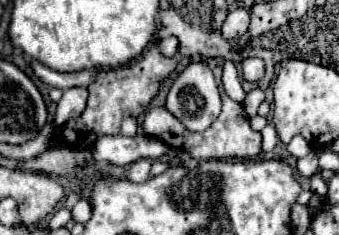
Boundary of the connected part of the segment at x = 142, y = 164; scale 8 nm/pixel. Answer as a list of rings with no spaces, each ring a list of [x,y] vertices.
[[[143,158],[133,162],[129,166],[129,180],[131,182],[145,182],[149,178],[149,170],[151,170],[152,160],[149,158]]]

